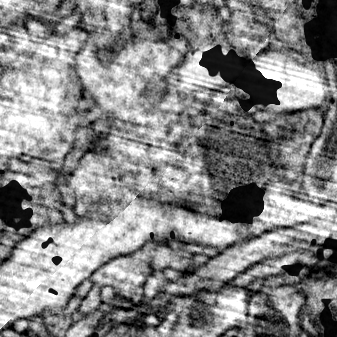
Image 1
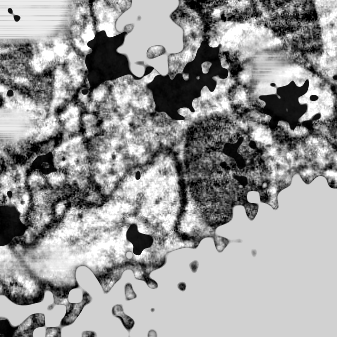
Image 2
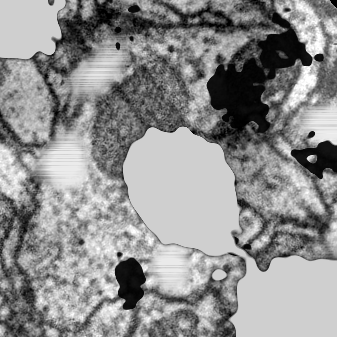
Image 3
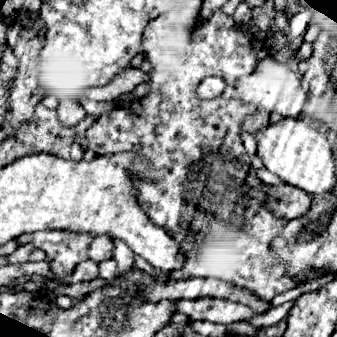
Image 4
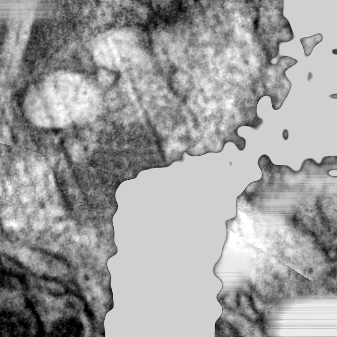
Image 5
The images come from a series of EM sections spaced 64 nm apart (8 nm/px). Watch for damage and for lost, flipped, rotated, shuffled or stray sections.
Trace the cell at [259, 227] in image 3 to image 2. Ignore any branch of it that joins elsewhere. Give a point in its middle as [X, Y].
[72, 155]

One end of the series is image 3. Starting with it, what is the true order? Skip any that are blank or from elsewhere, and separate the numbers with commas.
3, 2, 5, 4, 1

